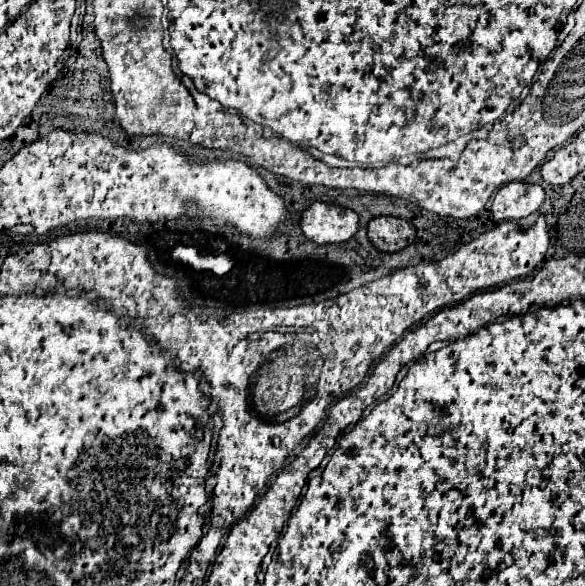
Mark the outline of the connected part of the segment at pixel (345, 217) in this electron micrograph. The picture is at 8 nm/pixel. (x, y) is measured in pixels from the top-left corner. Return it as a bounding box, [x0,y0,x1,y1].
[301,202,359,244]

